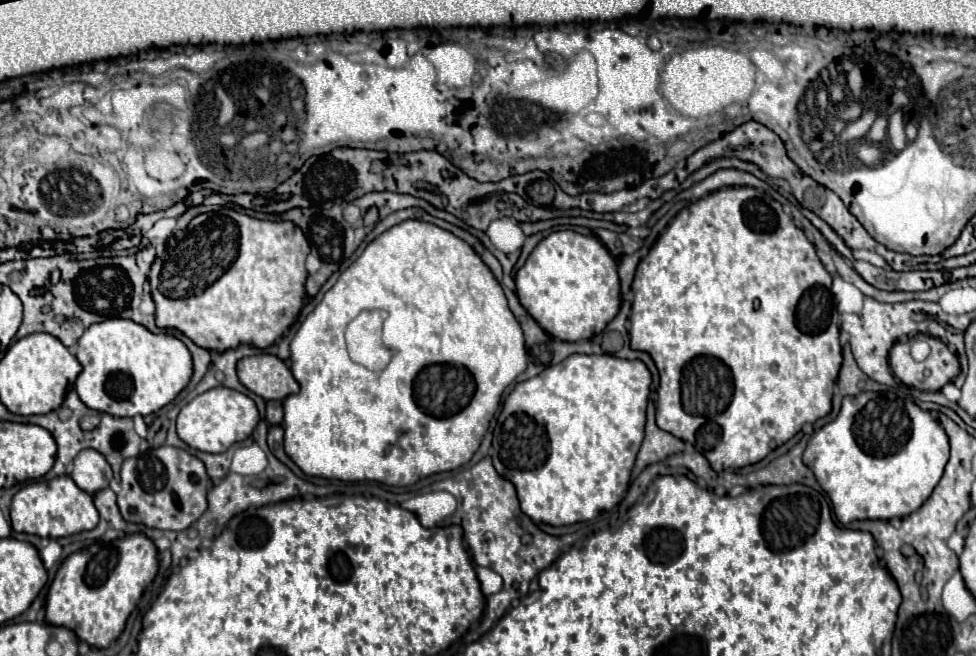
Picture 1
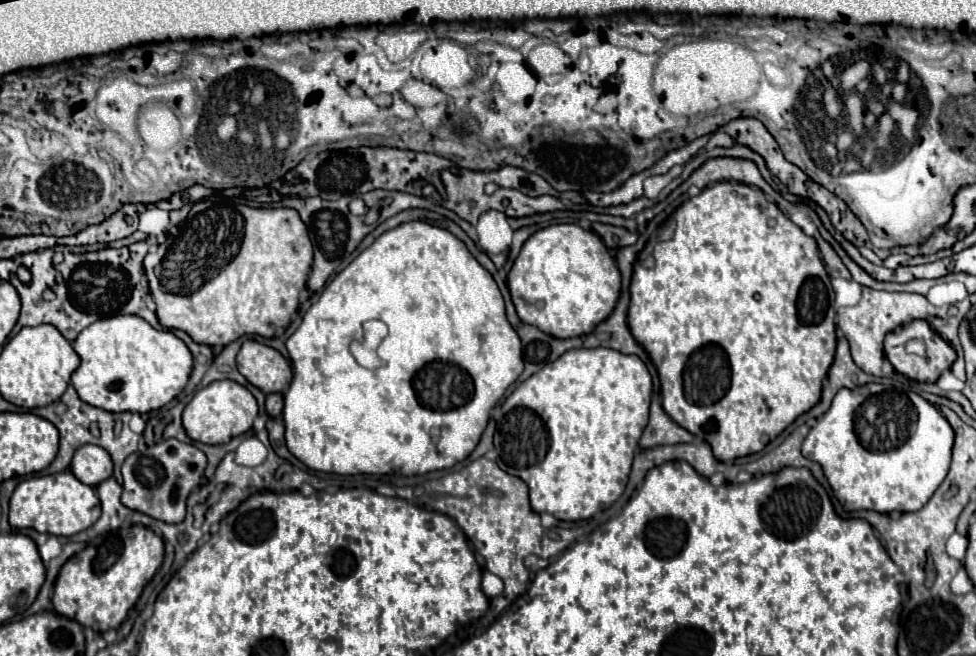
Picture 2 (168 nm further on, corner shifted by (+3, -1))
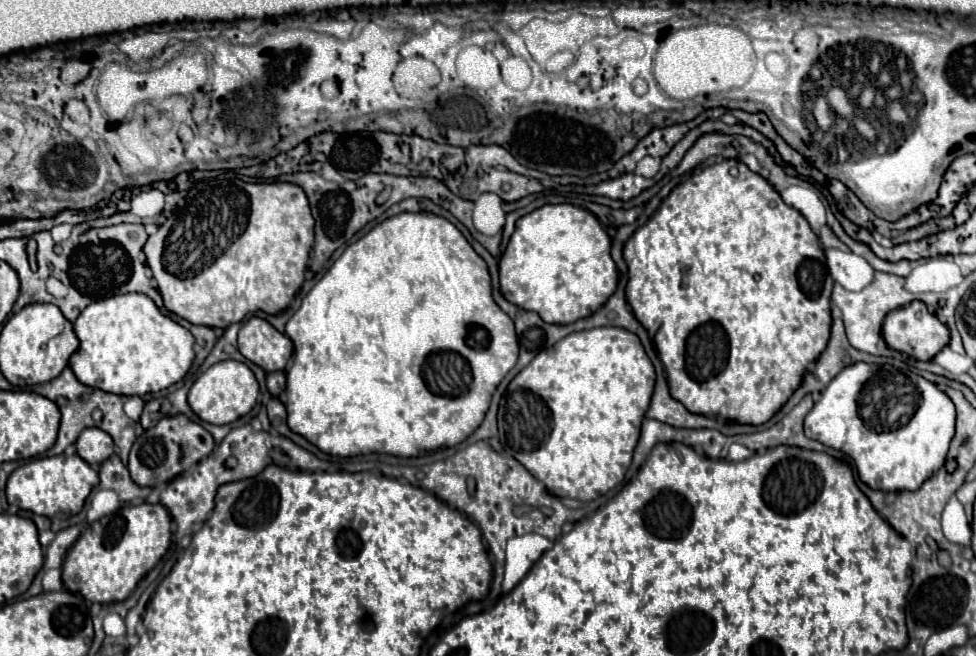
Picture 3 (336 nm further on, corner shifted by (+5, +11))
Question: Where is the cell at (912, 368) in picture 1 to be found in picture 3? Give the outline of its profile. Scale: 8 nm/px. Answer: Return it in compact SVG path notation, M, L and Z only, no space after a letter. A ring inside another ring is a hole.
M913 301L909 305L905 305L905 307L899 307L899 309L891 311L885 317L883 339L895 351L907 353L907 355L911 355L915 359L921 359L921 361L929 361L949 343L949 329L933 313L927 311L925 303Z

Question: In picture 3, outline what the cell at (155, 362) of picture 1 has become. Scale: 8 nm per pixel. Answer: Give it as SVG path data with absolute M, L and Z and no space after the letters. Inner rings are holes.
M123 293L115 297L107 297L103 301L91 303L87 309L81 311L81 315L75 321L75 333L81 341L79 349L71 355L69 367L75 373L75 377L91 385L95 389L117 393L117 395L145 395L145 393L157 393L161 389L167 389L169 385L181 381L187 371L193 365L195 359L195 337L175 323L171 317L163 315L159 307L143 293Z

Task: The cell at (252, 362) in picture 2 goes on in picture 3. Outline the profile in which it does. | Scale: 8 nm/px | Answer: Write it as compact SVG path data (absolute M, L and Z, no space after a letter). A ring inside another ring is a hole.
M251 317L239 329L239 351L267 373L285 369L293 355L293 341L279 333L269 321Z

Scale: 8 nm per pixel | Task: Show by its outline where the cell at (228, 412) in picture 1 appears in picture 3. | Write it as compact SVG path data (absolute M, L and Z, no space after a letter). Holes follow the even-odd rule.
M219 361L215 365L211 365L189 389L189 405L191 409L209 423L215 425L227 425L237 421L239 417L247 415L255 403L257 403L257 395L259 395L259 383L253 375L253 371L241 363L241 361Z

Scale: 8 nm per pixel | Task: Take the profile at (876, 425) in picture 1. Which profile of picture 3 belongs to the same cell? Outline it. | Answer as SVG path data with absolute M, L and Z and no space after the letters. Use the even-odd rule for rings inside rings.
M853 363L827 385L819 401L807 413L805 435L847 453L853 459L861 481L871 489L881 489L885 493L915 491L945 463L949 443L955 435L955 405L935 383L913 371L901 371L893 365Z

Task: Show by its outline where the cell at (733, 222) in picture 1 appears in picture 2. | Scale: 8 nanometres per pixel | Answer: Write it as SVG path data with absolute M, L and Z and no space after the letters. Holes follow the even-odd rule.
M719 181L711 187L705 187L699 195L683 203L671 215L671 219L665 221L665 225L655 233L655 237L645 245L645 249L637 255L629 291L631 291L631 303L627 315L629 329L633 321L635 341L643 345L653 365L657 367L665 413L677 425L687 429L693 437L703 437L703 441L713 449L713 457L717 457L717 461L733 461L763 451L767 441L773 441L799 415L807 413L821 401L821 385L835 359L835 345L837 345L835 311L831 311L833 305L831 281L819 257L815 239L805 235L793 221L789 221L775 203L767 201L759 187L751 187L737 181Z

